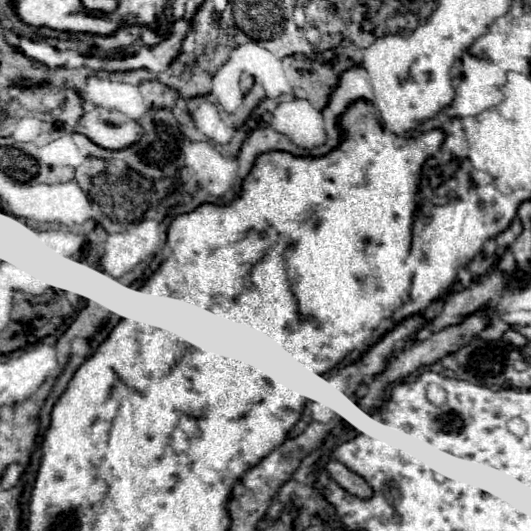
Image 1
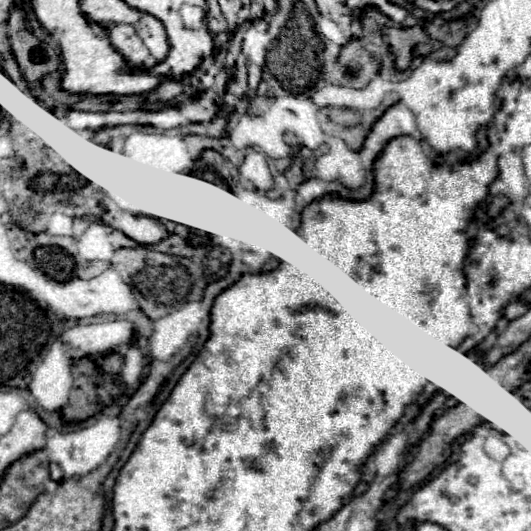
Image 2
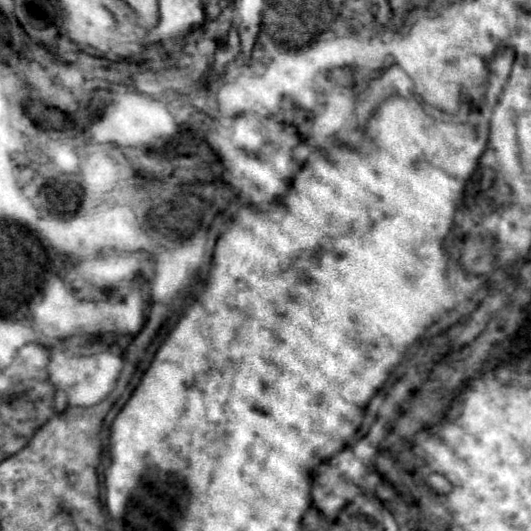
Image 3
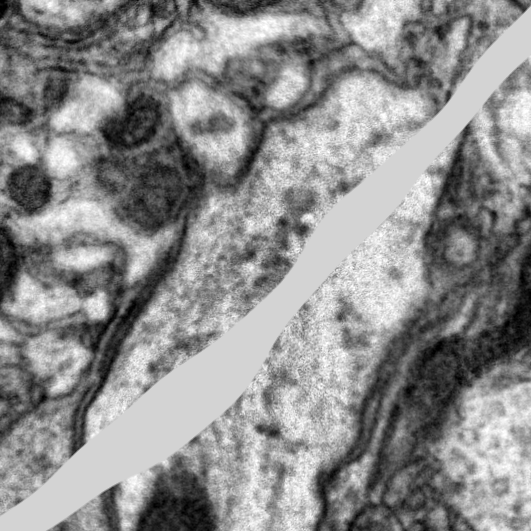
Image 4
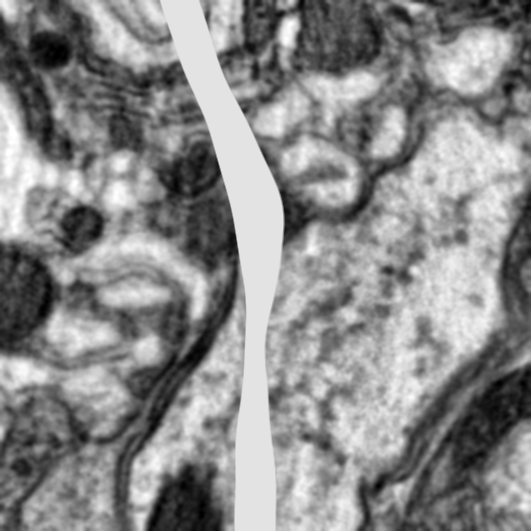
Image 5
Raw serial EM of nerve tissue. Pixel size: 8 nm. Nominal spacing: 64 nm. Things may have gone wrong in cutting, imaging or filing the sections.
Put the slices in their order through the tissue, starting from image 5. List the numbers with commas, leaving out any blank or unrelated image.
5, 4, 3, 2, 1

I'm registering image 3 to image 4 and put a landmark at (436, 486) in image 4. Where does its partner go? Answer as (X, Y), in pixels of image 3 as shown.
(433, 486)

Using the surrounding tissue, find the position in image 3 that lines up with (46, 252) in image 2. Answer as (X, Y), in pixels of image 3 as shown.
(50, 191)

